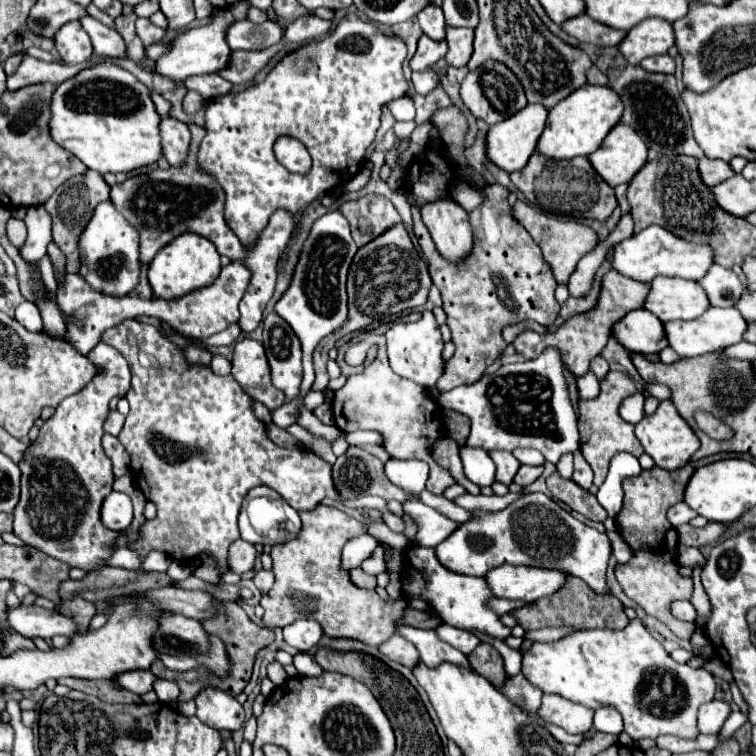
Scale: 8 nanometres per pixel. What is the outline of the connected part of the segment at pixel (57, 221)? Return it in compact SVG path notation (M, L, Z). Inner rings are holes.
M88 169L82 175L74 175L70 179L66 179L54 191L54 195L44 203L46 211L52 215L52 237L54 237L54 243L66 255L66 269L68 269L68 273L76 273L78 265L80 265L80 255L78 255L78 245L76 245L78 243L78 235L82 233L86 223L90 221L94 207L108 199L108 193L110 193L110 187L104 181L104 177L100 173Z

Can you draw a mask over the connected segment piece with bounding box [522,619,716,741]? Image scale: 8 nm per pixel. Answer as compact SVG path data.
M634 619L628 623L628 627L622 630L612 629L586 629L577 630L558 641L540 643L534 641L528 651L524 651L522 659L522 675L536 687L540 687L544 693L558 693L564 699L570 699L574 703L580 703L590 709L598 707L614 707L620 711L624 719L624 731L636 741L636 739L656 739L660 735L676 735L682 739L696 739L700 735L698 731L698 707L702 703L708 703L714 699L716 683L714 677L706 669L690 669L688 665L676 663L664 647L652 637L652 633L644 627L640 619Z

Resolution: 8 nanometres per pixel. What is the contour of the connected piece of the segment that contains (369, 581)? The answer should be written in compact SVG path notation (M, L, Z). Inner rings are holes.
M356 567L354 571L350 571L350 579L358 587L366 587L366 589L374 589L376 587L376 577L366 573L366 571L362 571L362 567Z

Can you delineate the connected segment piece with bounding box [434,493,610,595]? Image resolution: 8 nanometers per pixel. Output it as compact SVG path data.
M526 493L502 511L490 513L490 511L482 511L482 509L472 509L470 515L474 515L474 519L470 519L470 523L462 523L456 531L450 533L450 537L446 537L434 549L438 561L442 565L446 565L450 571L484 577L486 571L490 571L492 567L504 565L504 563L554 567L554 569L560 569L560 571L566 571L570 575L584 579L590 585L590 589L594 589L594 593L610 595L610 589L608 589L608 583L606 583L606 565L608 565L608 557L610 557L610 541L608 541L606 533L600 533L600 531L580 523L568 511L564 511L556 501L552 501L548 495Z

